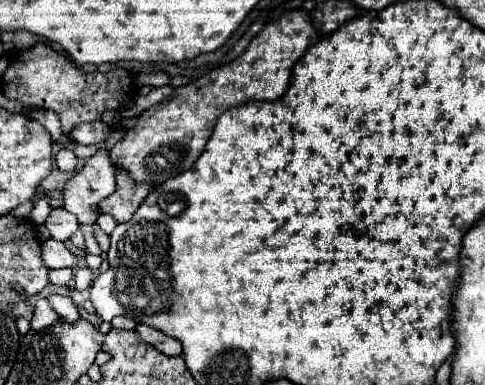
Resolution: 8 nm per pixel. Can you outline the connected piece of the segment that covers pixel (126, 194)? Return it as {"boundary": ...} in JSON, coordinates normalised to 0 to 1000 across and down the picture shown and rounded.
{"boundary":[[[243,452],[239,468],[239,499],[206,525],[206,551],[235,561],[243,577],[260,577],[305,509],[309,478],[276,478],[264,452]]]}

